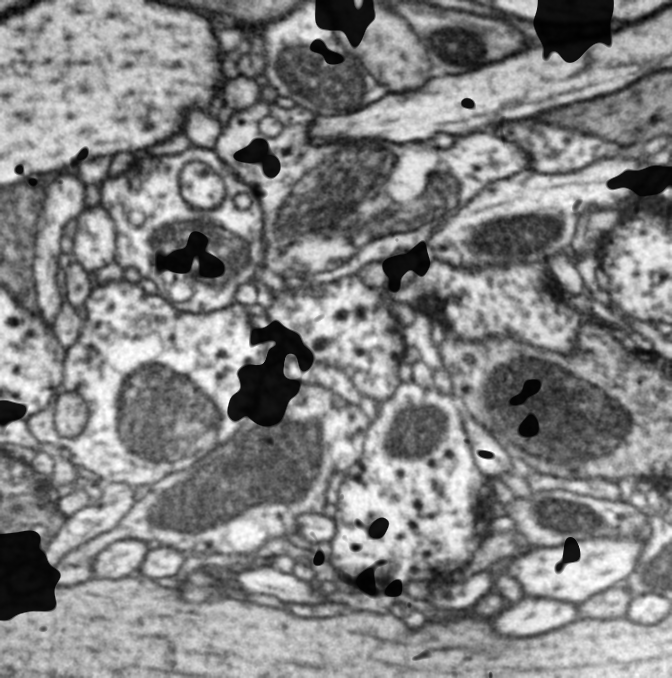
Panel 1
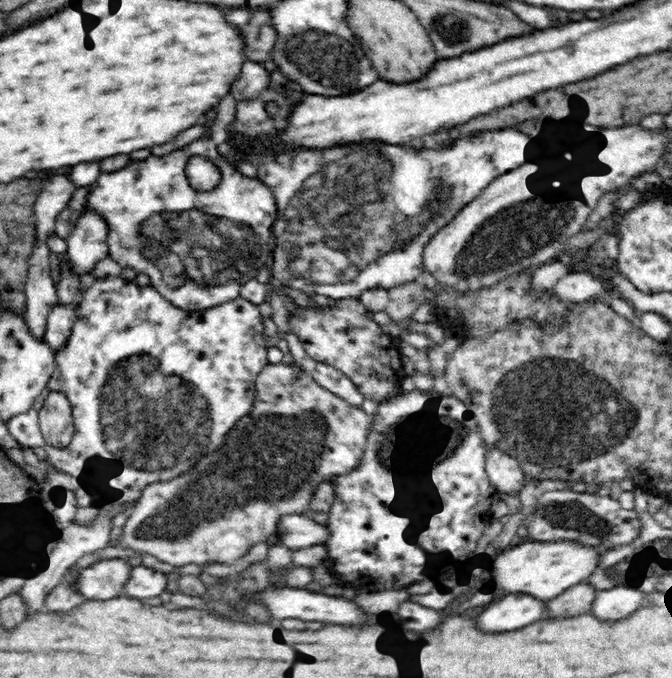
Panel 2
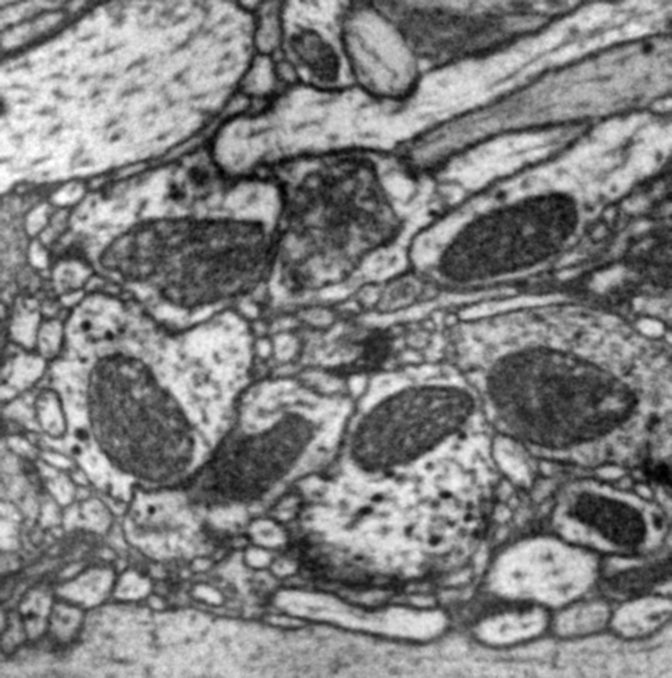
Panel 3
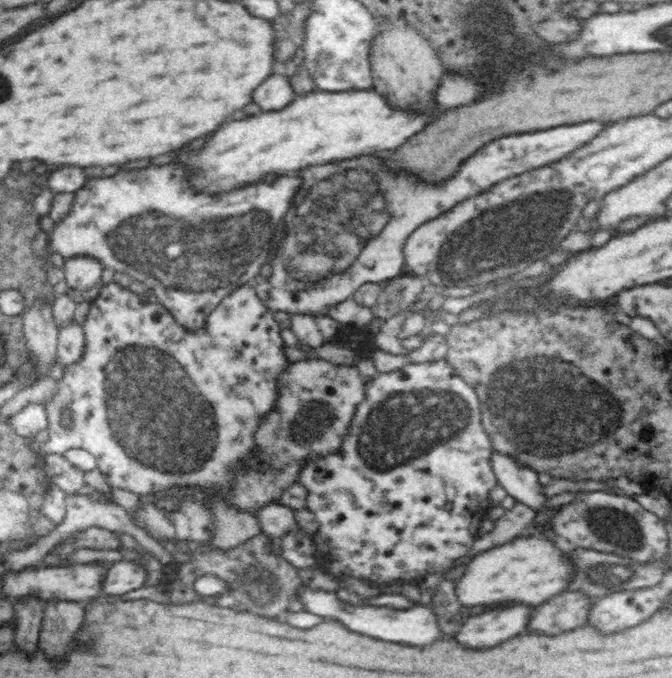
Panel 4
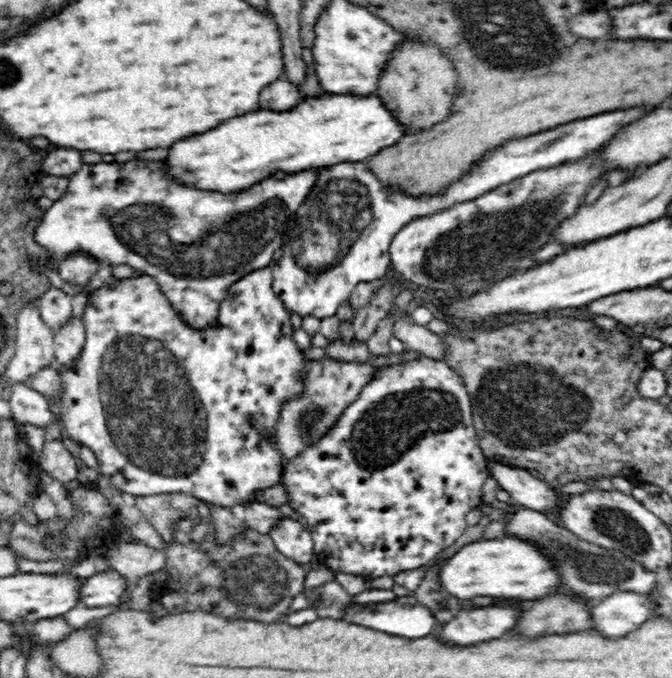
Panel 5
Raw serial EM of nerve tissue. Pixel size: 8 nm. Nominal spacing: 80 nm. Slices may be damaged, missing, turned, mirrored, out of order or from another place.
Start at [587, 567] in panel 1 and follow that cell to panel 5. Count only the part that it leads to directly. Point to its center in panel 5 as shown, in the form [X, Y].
[504, 567]

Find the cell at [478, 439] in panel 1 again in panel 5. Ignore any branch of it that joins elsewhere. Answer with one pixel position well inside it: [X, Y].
[524, 489]

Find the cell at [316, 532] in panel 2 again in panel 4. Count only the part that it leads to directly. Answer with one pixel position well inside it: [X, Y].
[277, 520]

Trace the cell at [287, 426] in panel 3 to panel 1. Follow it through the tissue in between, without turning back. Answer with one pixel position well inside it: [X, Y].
[282, 462]

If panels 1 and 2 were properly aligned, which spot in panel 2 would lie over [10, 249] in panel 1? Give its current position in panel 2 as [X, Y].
[4, 239]

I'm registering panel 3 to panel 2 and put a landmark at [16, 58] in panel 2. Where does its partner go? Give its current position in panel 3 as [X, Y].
[20, 74]

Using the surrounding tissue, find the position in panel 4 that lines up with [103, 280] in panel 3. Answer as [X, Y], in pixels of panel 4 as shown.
[117, 270]

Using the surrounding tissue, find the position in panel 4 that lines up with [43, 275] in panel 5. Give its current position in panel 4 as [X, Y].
[48, 286]

